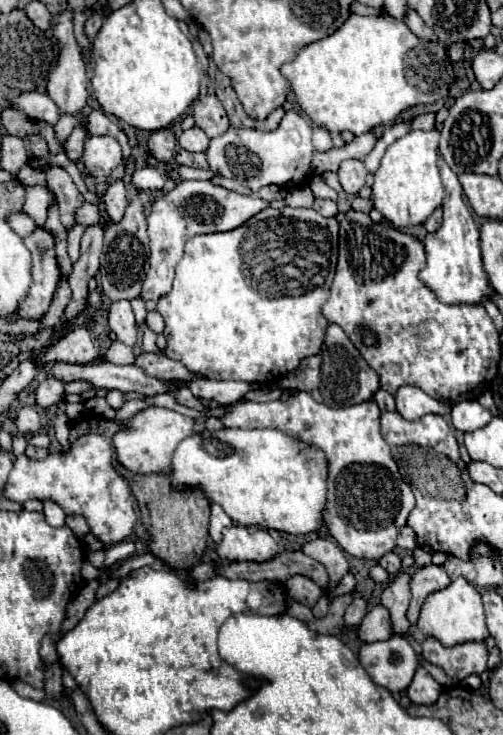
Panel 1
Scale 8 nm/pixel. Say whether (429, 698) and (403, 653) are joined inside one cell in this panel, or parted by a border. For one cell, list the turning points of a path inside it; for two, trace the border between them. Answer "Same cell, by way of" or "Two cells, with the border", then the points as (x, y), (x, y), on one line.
Two cells, with the border (405, 693), (406, 689), (409, 687), (409, 684), (411, 684), (411, 682), (413, 681), (415, 672), (418, 670), (418, 667), (422, 667), (424, 665)

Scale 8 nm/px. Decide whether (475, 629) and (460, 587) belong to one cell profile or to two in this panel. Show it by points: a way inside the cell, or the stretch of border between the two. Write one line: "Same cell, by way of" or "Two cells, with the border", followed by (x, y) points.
Same cell, by way of (456, 601)

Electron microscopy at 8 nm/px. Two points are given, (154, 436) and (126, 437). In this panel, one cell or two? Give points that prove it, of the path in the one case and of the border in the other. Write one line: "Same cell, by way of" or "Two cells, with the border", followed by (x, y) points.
Same cell, by way of (140, 437)

